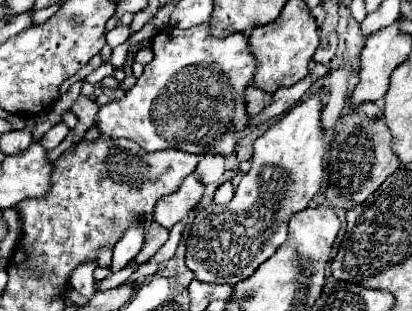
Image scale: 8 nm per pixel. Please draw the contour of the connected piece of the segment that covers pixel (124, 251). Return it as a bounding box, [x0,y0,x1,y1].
[111,221,147,273]

